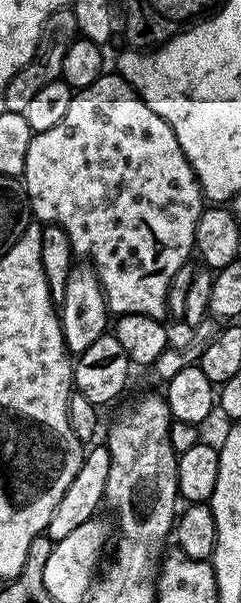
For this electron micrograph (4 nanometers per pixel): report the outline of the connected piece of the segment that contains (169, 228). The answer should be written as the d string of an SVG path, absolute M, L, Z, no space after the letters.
M105 72L101 74L94 84L90 84L84 90L77 90L70 100L70 109L67 110L66 116L54 124L54 128L46 128L46 132L41 134L33 133L30 140L30 148L26 151L26 168L22 175L24 191L28 193L28 199L32 205L33 215L41 223L61 226L70 236L73 255L82 257L81 259L90 259L91 265L96 267L96 275L100 277L100 283L106 296L109 315L119 316L121 314L141 314L142 316L154 316L164 320L169 317L168 313L168 289L170 280L174 280L174 272L178 268L189 265L193 257L196 241L194 232L198 224L198 216L206 209L205 191L200 188L200 181L196 179L194 168L182 152L182 144L178 144L178 136L174 136L174 128L154 112L140 99L136 90L125 78L120 77L116 72Z

